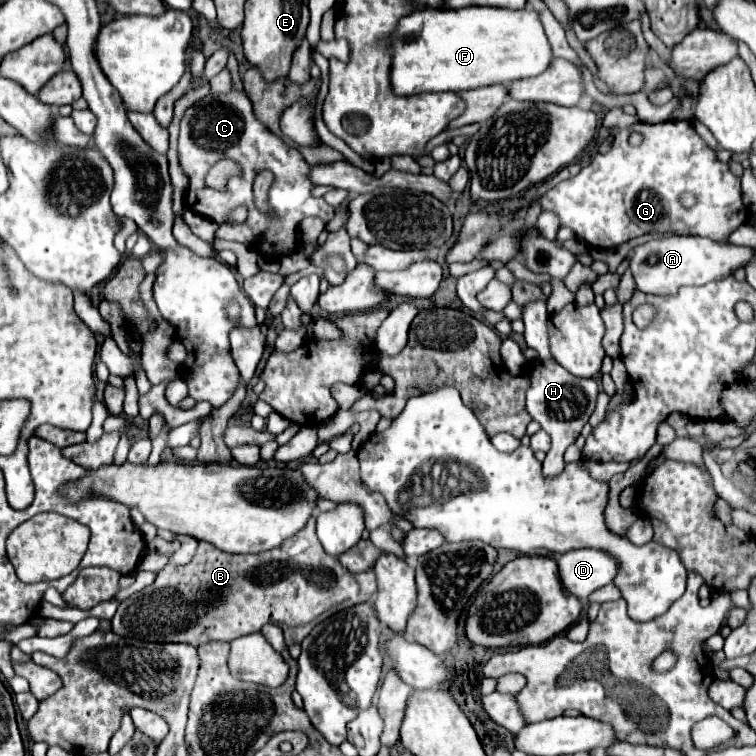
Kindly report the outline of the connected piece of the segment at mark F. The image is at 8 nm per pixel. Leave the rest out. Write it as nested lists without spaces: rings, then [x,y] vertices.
[[[466,6],[460,10],[416,10],[402,18],[390,34],[390,84],[394,94],[414,96],[420,92],[462,92],[490,84],[542,74],[552,50],[538,12],[532,8],[508,10]]]

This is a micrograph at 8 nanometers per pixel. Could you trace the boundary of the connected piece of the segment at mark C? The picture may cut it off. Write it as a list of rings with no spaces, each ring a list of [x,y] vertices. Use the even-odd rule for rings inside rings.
[[[232,88],[228,94],[208,94],[184,112],[178,138],[178,160],[190,180],[186,206],[196,214],[218,222],[220,228],[216,230],[216,238],[244,242],[268,258],[280,260],[282,256],[296,252],[298,226],[304,218],[316,216],[324,222],[334,218],[334,208],[328,206],[324,198],[312,196],[314,182],[306,178],[308,162],[302,158],[302,154],[296,148],[284,144],[278,136],[270,134],[270,130],[266,130],[266,126],[254,118],[248,96],[236,88]],[[222,158],[236,158],[244,170],[242,178],[232,178],[228,182],[226,192],[208,188],[204,182],[208,170]],[[260,170],[270,170],[276,176],[274,186],[270,188],[270,204],[274,208],[274,216],[260,214],[254,206],[253,183]],[[236,206],[246,206],[248,210],[248,216],[242,224],[230,222],[230,212]]]

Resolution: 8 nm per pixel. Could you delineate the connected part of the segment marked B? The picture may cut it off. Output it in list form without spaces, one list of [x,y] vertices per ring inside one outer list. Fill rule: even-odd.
[[[310,516],[310,522],[294,538],[262,554],[226,554],[210,542],[200,542],[190,564],[166,564],[154,584],[122,600],[112,618],[112,630],[118,636],[150,642],[188,642],[202,646],[210,640],[232,642],[234,638],[246,636],[248,606],[278,606],[274,608],[278,610],[278,618],[272,622],[304,626],[338,608],[350,608],[362,602],[364,594],[366,602],[372,600],[376,594],[374,572],[368,570],[368,582],[358,586],[356,576],[322,550],[314,522],[316,516]],[[312,606],[314,614],[310,614]],[[280,610],[282,614],[290,610],[290,618],[280,616]],[[298,610],[302,610],[300,616]]]

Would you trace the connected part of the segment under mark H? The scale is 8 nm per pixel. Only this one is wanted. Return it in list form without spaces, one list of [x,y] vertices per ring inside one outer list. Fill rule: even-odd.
[[[536,358],[534,362],[530,362],[526,366],[526,372],[532,378],[532,386],[526,394],[526,408],[530,416],[542,426],[542,430],[546,430],[552,438],[552,448],[544,460],[544,476],[556,476],[564,468],[564,460],[562,460],[564,450],[576,442],[582,426],[588,422],[590,414],[596,408],[598,382],[594,378],[572,376],[558,362],[542,360],[542,358]]]

